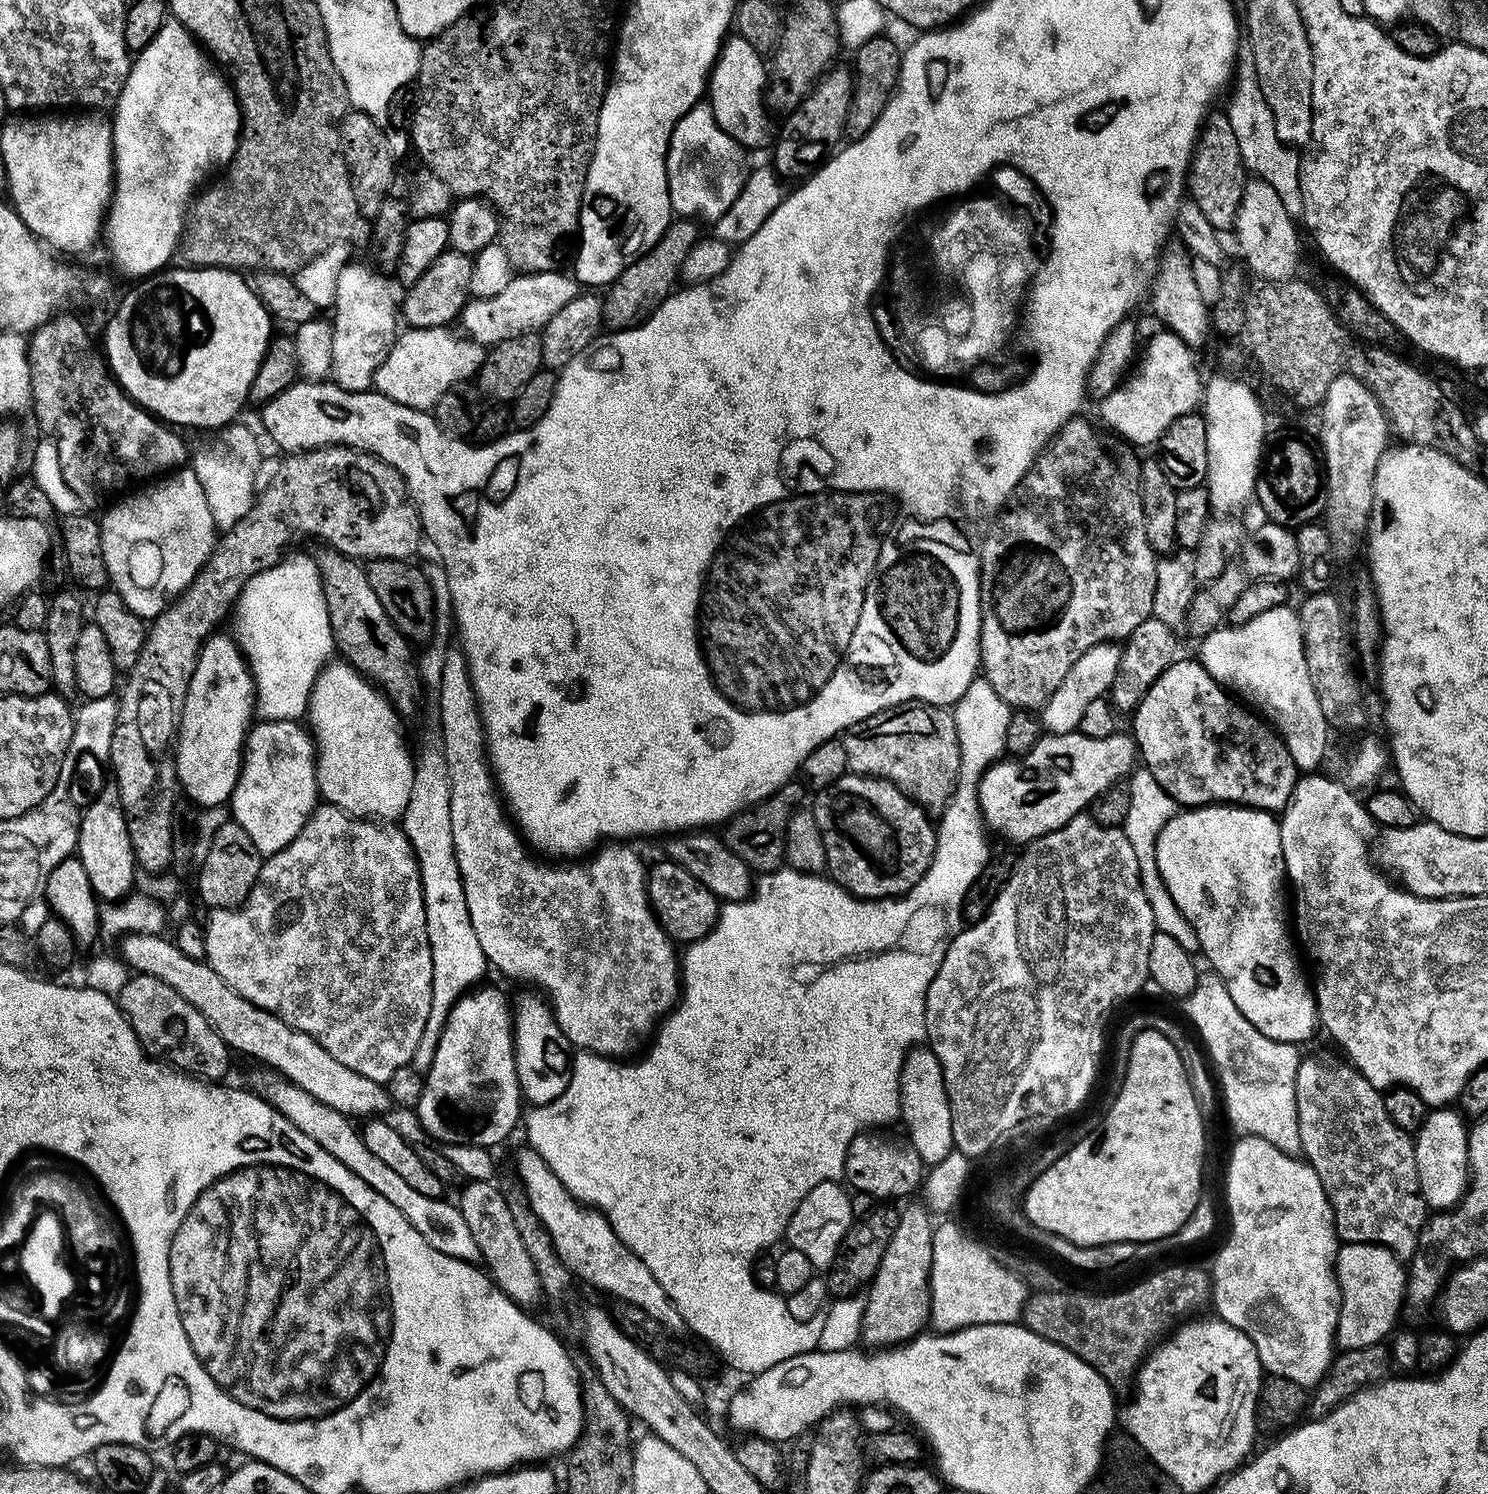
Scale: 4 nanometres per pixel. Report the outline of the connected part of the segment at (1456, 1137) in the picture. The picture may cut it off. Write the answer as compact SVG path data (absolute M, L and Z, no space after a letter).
M1445 1106L1424 1117L1414 1136L1416 1145L1416 1173L1420 1179L1419 1193L1432 1210L1455 1208L1468 1189L1468 1134L1465 1117L1455 1107Z

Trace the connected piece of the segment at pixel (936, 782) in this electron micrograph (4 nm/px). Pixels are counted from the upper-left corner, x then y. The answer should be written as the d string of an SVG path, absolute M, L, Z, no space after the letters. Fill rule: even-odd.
M909 702L866 718L842 736L849 769L857 776L888 780L929 814L943 812L960 769L958 730L947 707Z

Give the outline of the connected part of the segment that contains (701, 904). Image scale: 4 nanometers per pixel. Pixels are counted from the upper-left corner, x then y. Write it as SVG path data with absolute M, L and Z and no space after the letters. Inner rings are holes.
M667 858L661 860L661 864L656 864L653 868L651 865L646 872L648 902L652 905L660 925L673 941L701 940L716 925L722 907L721 901L701 880L695 880L682 865Z

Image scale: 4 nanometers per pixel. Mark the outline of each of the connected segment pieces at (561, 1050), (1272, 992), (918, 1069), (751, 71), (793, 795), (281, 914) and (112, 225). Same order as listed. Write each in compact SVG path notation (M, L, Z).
M524 996L514 1004L514 1027L517 1078L522 1096L529 1105L551 1104L566 1090L570 1075L570 1045L556 1025L552 1009L543 999Z
M1231 804L1177 811L1156 836L1156 865L1174 906L1190 922L1202 956L1212 963L1211 971L1223 980L1245 1018L1266 1038L1287 1044L1299 1045L1318 1032L1316 993L1296 961L1289 925L1284 925L1286 873L1279 819L1271 812Z
M915 1047L904 1060L900 1071L900 1120L908 1131L908 1143L914 1146L914 1150L918 1150L925 1165L933 1166L942 1162L954 1149L950 1102L946 1094L942 1066L931 1047Z
M732 34L725 39L708 78L706 100L712 105L712 113L720 126L745 149L752 150L767 142L766 60L745 38Z
M789 782L783 784L774 794L770 794L761 800L759 804L732 817L727 825L728 836L726 843L730 851L738 854L742 862L746 862L753 873L763 874L775 872L785 863L784 859L784 835L790 818L801 807L806 789L803 783Z
M327 802L317 803L298 835L282 851L274 853L274 855L267 857L261 863L260 873L248 894L248 899L239 908L214 908L207 914L209 915L208 929L204 932L204 952L208 955L205 956L206 963L242 998L246 998L251 1004L257 1004L262 1010L273 1012L282 1022L286 1022L296 1031L305 1032L310 1038L318 1041L331 1056L338 1058L338 1062L342 1062L342 1066L348 1066L350 1070L354 1070L358 1074L362 1074L379 1084L384 1084L388 1081L390 1074L394 1074L394 1070L411 1065L412 1055L414 1050L418 1050L418 1042L422 1038L422 1030L426 1030L426 1018L430 1014L430 1002L432 1001L432 951L430 950L428 935L426 934L426 910L424 909L424 891L420 881L420 867L416 861L416 855L412 852L408 837L404 835L399 827L385 826L383 823L373 822L368 818L349 816L347 812L343 812L340 808L335 808L334 805Z
M175 18L165 19L163 26L158 30L158 34L154 34L150 46L146 46L141 52L135 53L134 59L131 61L126 82L120 87L120 94L114 101L116 116L111 117L114 191L110 207L106 212L106 240L108 236L108 244L112 247L112 256L116 259L117 266L128 276L147 278L161 271L171 261L168 259L171 258L172 251L175 248L177 251L178 245L181 243L182 233L186 227L186 213L189 211L194 199L194 193L205 183L203 180L207 178L208 171L211 168L216 168L219 164L221 166L227 165L236 154L236 147L240 145L240 126L242 123L240 105L235 92L230 87L229 81L223 75L220 77L219 74L221 75L214 67L213 61L206 55L205 49L197 43L192 33Z

